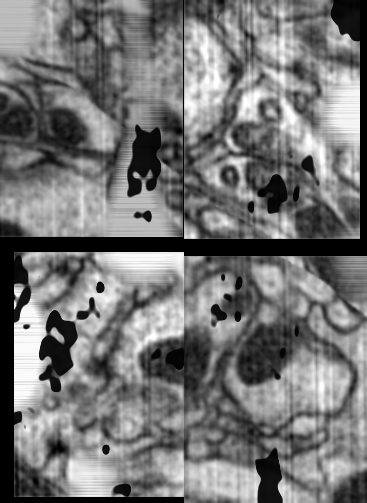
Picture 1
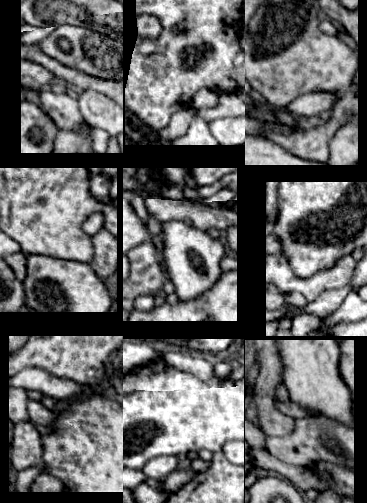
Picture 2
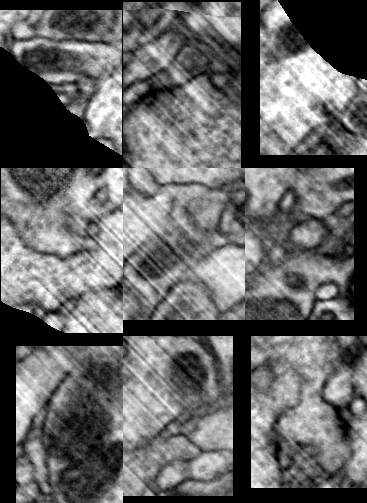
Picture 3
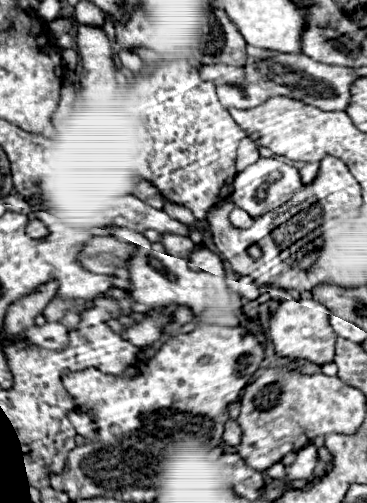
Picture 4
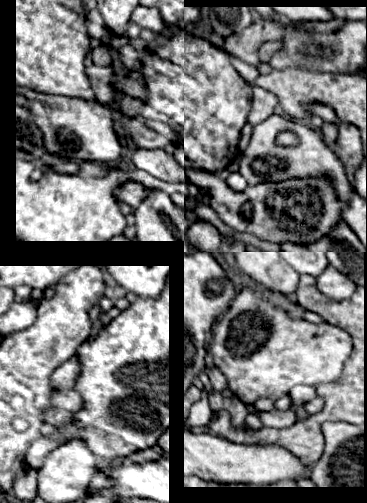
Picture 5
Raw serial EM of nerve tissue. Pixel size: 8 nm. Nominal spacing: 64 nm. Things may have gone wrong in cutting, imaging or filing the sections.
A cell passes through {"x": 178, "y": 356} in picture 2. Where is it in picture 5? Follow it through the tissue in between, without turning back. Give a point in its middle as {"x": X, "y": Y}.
{"x": 89, "y": 169}

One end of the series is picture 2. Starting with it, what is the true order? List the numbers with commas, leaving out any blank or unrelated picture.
2, 1, 5, 3, 4

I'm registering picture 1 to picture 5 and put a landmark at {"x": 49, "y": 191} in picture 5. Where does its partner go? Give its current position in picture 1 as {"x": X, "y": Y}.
{"x": 42, "y": 178}

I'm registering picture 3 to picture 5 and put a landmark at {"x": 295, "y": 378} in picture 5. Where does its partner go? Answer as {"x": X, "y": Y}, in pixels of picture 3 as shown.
{"x": 123, "y": 386}

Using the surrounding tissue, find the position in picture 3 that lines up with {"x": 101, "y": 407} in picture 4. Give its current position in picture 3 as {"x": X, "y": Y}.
{"x": 262, "y": 386}

